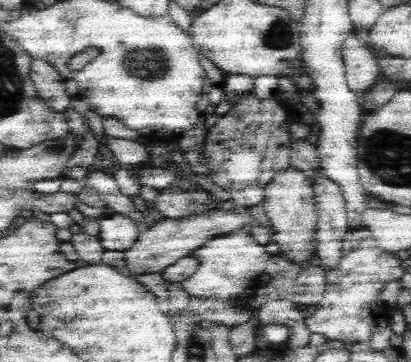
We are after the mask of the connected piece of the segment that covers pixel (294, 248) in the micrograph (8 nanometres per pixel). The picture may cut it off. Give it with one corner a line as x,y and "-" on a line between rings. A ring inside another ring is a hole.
291,168
276,174
265,187
265,200
262,208
274,228
271,238
280,246
278,253
293,263
307,263
316,249
317,213
314,190
305,174

